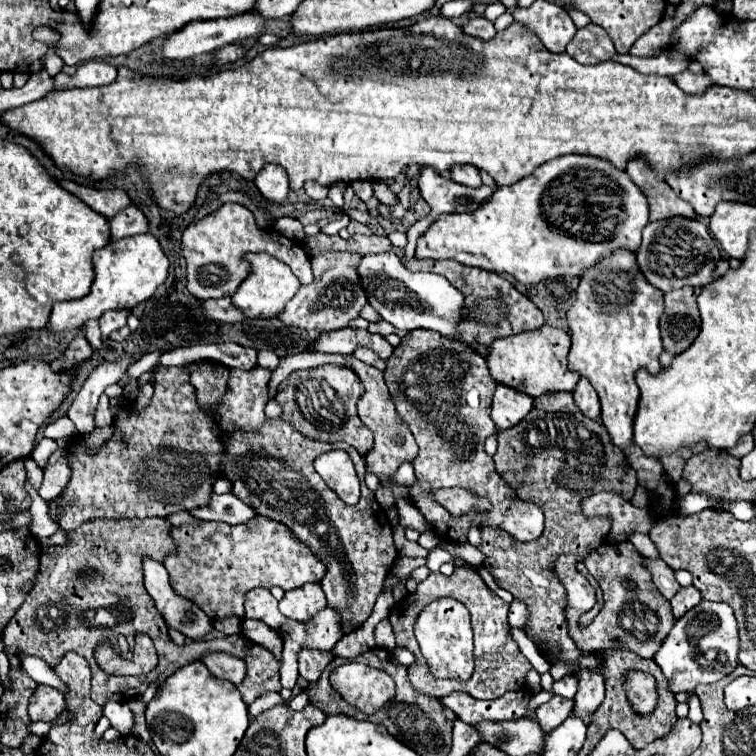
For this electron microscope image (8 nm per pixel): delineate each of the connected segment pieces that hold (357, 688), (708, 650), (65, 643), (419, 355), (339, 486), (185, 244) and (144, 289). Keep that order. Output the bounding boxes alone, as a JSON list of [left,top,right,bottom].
[[329,663,395,715],[655,601,739,693],[3,519,251,705],[385,331,543,541],[315,449,359,501],[181,203,313,299],[47,235,169,331]]

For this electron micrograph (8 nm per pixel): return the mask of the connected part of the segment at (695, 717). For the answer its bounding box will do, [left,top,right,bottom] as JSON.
[687,695,703,725]

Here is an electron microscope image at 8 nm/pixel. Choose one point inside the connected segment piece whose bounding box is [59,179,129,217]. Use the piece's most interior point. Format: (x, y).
(107, 202)

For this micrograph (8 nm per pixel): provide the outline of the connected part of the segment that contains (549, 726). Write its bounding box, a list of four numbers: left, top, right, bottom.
[535,695,573,731]

